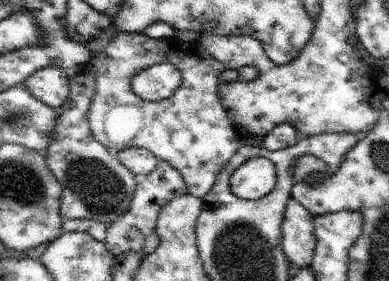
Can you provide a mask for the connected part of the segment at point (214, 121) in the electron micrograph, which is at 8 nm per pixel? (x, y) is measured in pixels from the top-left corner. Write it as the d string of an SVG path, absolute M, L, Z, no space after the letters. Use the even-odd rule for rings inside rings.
M144 33L115 34L103 52L92 56L90 63L95 71L95 97L86 118L95 140L113 157L125 148L149 150L183 176L189 194L199 200L205 198L221 170L244 145L220 104L219 76L226 67L198 41L182 42L176 36L156 40ZM162 63L173 64L181 72L179 88L166 100L142 100L131 90L133 76Z

